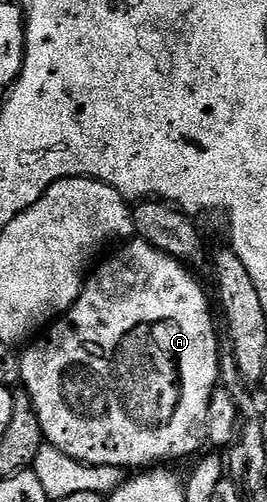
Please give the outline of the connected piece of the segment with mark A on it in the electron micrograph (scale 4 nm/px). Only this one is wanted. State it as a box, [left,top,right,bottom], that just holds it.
[20,237,222,469]

